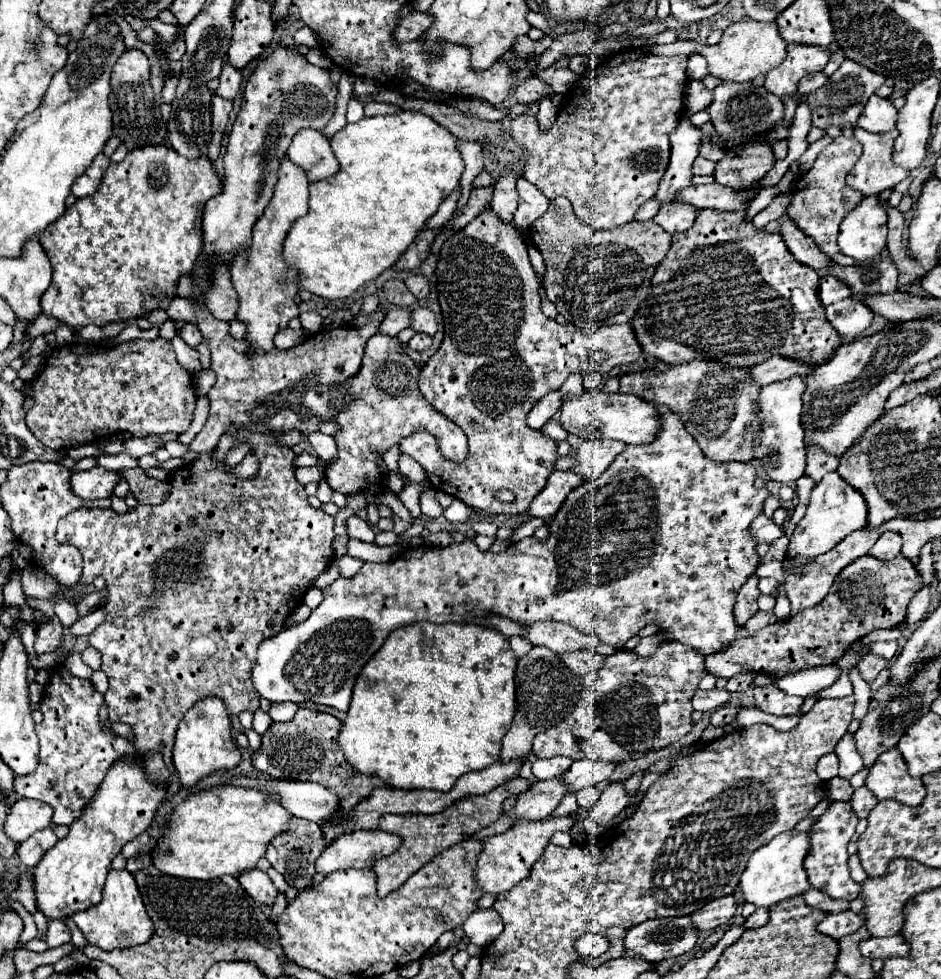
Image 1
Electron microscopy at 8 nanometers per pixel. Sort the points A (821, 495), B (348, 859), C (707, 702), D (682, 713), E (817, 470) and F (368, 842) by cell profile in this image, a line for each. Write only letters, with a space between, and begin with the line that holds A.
A
B F
C
D
E

